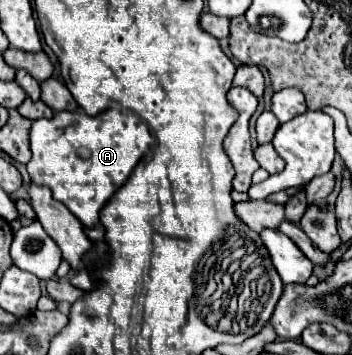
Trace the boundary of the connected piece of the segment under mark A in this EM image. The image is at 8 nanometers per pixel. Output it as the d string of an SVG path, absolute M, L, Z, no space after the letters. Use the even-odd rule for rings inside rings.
M107 109L95 117L83 111L61 111L51 119L35 119L29 129L29 147L31 159L27 171L37 185L45 185L53 191L53 197L61 201L85 227L95 227L99 223L99 211L105 201L125 183L139 159L151 147L151 133L145 125L135 123L131 117L117 109Z

